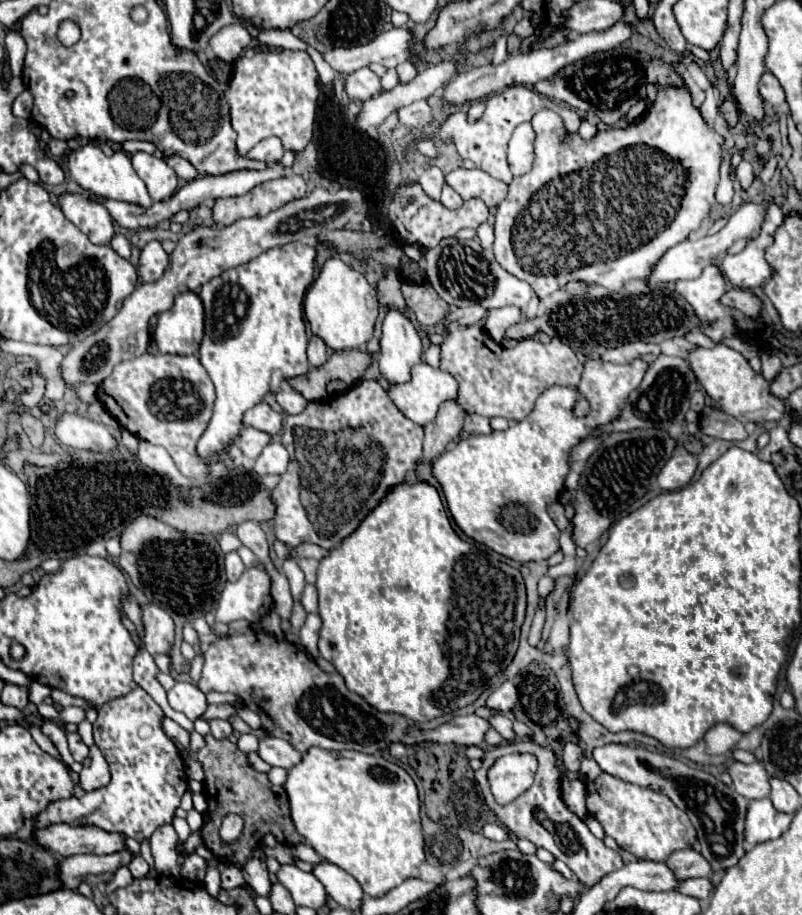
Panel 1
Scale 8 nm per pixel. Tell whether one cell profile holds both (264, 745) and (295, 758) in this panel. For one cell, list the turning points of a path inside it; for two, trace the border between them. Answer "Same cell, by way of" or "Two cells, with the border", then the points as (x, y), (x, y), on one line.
Same cell, by way of (268, 741), (280, 747)

